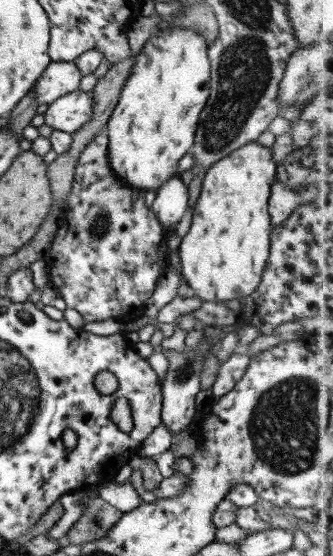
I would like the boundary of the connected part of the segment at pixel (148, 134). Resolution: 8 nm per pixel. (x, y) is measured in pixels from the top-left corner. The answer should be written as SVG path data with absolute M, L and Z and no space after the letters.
M162 29L154 33L152 37L149 37L140 49L140 52L134 58L133 68L129 71L128 77L126 78L125 84L121 87L120 95L117 99L117 104L109 115L106 124L106 133L104 137L107 142L107 160L108 167L113 171L115 178L122 180L127 186L130 186L133 190L138 190L144 194L145 191L152 190L156 191L161 183L164 183L167 179L170 179L176 175L176 163L178 159L183 155L186 155L189 151L189 147L192 145L195 136L195 129L199 118L200 110L205 106L205 101L209 96L209 71L210 64L207 56L207 43L204 38L201 38L198 33L194 31L188 31L188 29Z

